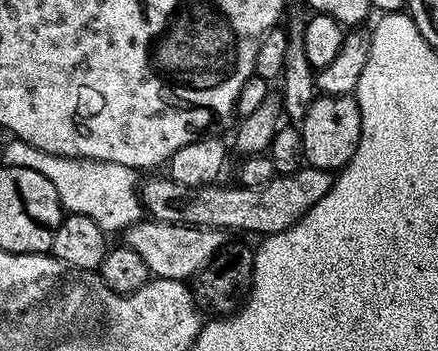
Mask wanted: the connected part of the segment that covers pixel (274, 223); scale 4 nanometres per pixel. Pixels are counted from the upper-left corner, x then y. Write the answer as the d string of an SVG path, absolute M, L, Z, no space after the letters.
M306 164L292 174L280 174L270 183L261 187L247 187L242 184L235 186L202 186L189 188L177 184L170 176L151 178L138 188L143 209L156 222L180 222L183 226L202 226L213 230L239 230L243 234L261 235L276 234L289 229L301 216L322 200L329 192L333 181L330 170L322 170Z

